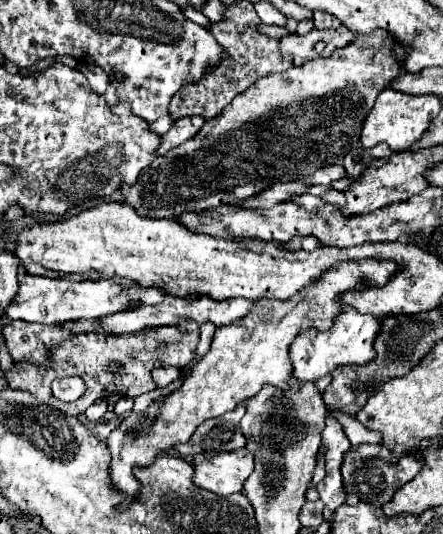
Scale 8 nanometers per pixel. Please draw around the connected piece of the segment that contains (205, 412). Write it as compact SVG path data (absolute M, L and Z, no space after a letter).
M374 258L338 264L316 284L300 290L290 300L258 300L248 316L230 326L218 328L208 354L198 362L198 366L194 366L192 374L180 388L168 396L160 396L144 412L130 412L130 416L126 416L120 426L110 432L106 440L110 450L110 484L134 502L142 490L140 480L134 476L134 468L150 466L160 452L170 452L172 446L188 442L198 424L234 410L240 402L256 396L266 382L278 382L278 388L288 388L288 380L292 376L288 348L296 336L310 328L330 328L336 314L342 310L338 304L340 292L362 288L368 282L382 286L396 270L398 264Z

